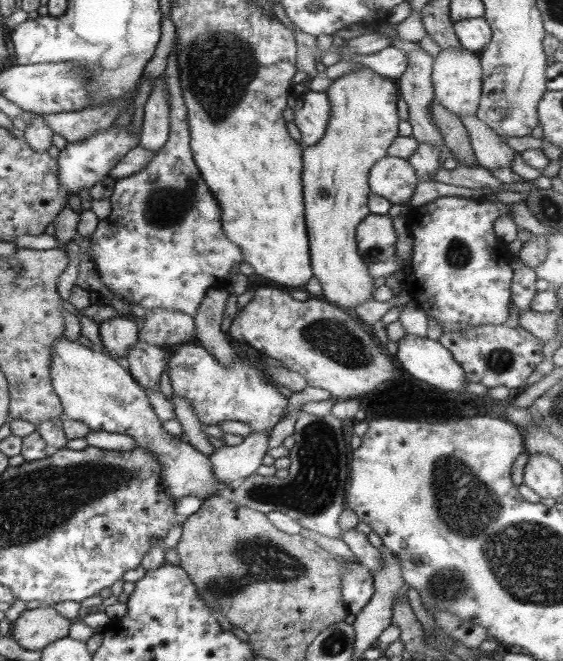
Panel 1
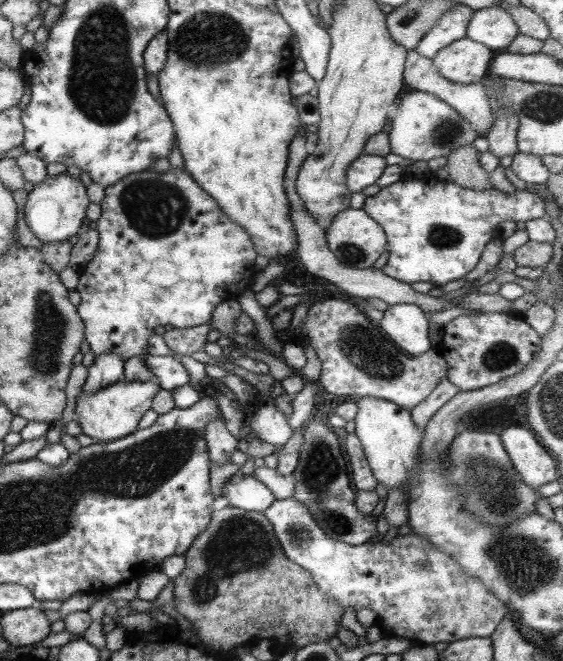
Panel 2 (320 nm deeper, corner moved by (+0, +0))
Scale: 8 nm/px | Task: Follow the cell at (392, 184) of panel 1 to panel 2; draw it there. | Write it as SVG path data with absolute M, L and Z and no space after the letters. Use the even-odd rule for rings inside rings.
M362 153L357 155L345 169L345 186L349 192L360 192L365 186L376 182L386 167L384 158Z

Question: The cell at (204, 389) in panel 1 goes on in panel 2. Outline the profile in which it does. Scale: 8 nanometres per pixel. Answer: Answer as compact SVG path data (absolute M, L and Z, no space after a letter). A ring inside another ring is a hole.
M146 353L144 365L161 389L171 391L188 384L187 371L172 356L157 356Z

